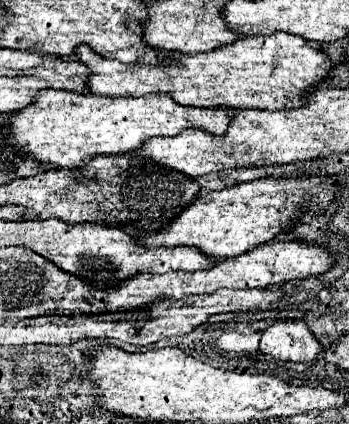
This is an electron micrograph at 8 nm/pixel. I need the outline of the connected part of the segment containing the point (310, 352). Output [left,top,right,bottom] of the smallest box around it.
[260,320,320,362]

